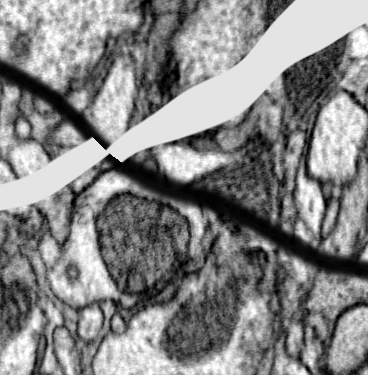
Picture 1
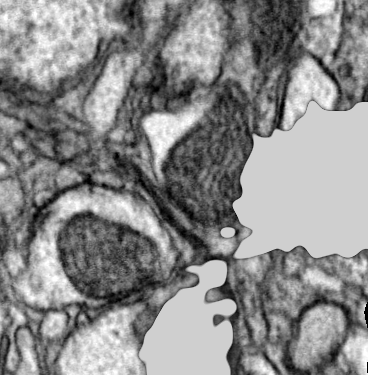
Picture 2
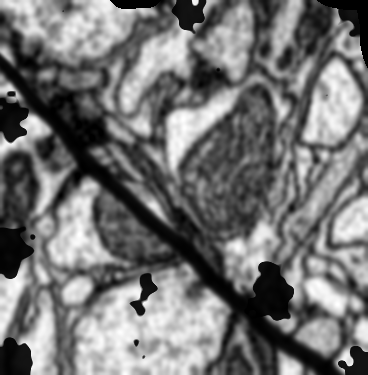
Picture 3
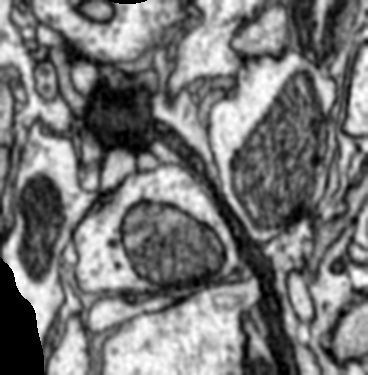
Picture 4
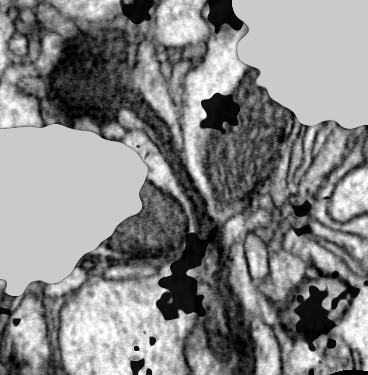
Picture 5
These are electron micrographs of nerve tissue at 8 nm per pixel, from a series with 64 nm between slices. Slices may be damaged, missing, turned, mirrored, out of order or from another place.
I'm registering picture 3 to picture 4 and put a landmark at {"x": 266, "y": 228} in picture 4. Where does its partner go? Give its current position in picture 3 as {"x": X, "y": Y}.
{"x": 219, "y": 236}

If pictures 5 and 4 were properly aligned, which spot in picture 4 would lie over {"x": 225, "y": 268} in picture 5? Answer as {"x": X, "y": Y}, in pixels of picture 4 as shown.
{"x": 265, "y": 295}

